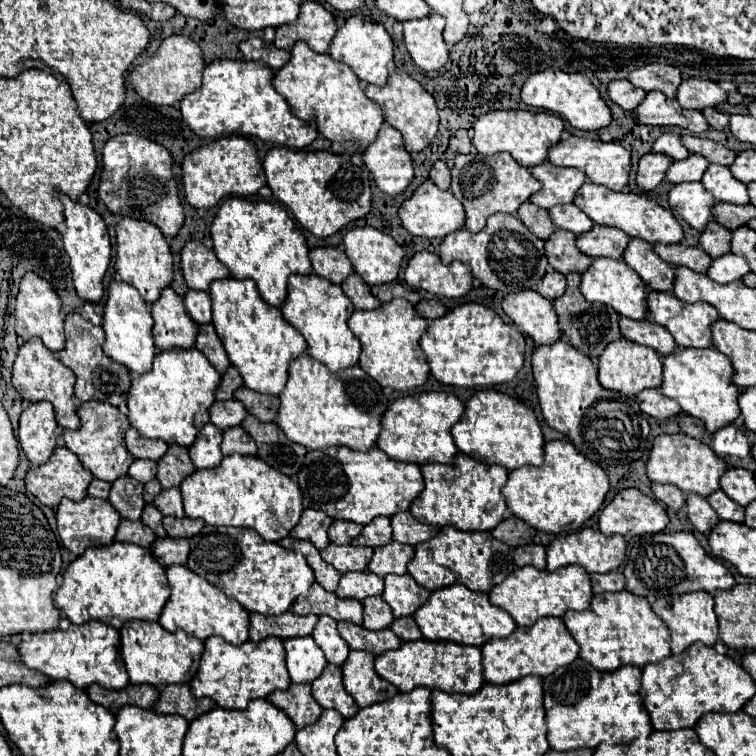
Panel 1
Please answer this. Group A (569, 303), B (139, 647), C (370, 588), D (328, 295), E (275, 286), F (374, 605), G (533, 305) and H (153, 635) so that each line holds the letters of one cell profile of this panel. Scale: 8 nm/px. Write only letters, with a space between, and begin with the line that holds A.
A
B H
C
D
E
F
G

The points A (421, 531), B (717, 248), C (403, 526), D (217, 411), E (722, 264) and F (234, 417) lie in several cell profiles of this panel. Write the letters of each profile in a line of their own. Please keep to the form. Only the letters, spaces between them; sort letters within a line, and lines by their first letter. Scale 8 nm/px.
A C
B
D F
E

